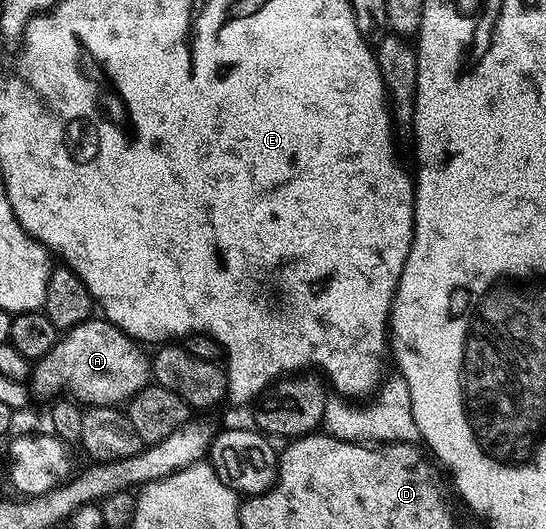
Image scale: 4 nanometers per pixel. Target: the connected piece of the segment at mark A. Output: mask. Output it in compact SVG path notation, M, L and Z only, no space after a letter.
M90 318L84 320L79 326L68 329L58 339L57 345L41 360L36 361L31 377L31 388L34 393L41 396L56 397L66 388L70 397L76 398L82 405L99 407L125 406L129 399L139 390L143 390L151 383L153 366L150 353L138 341L123 330L115 327L110 320L104 318Z

